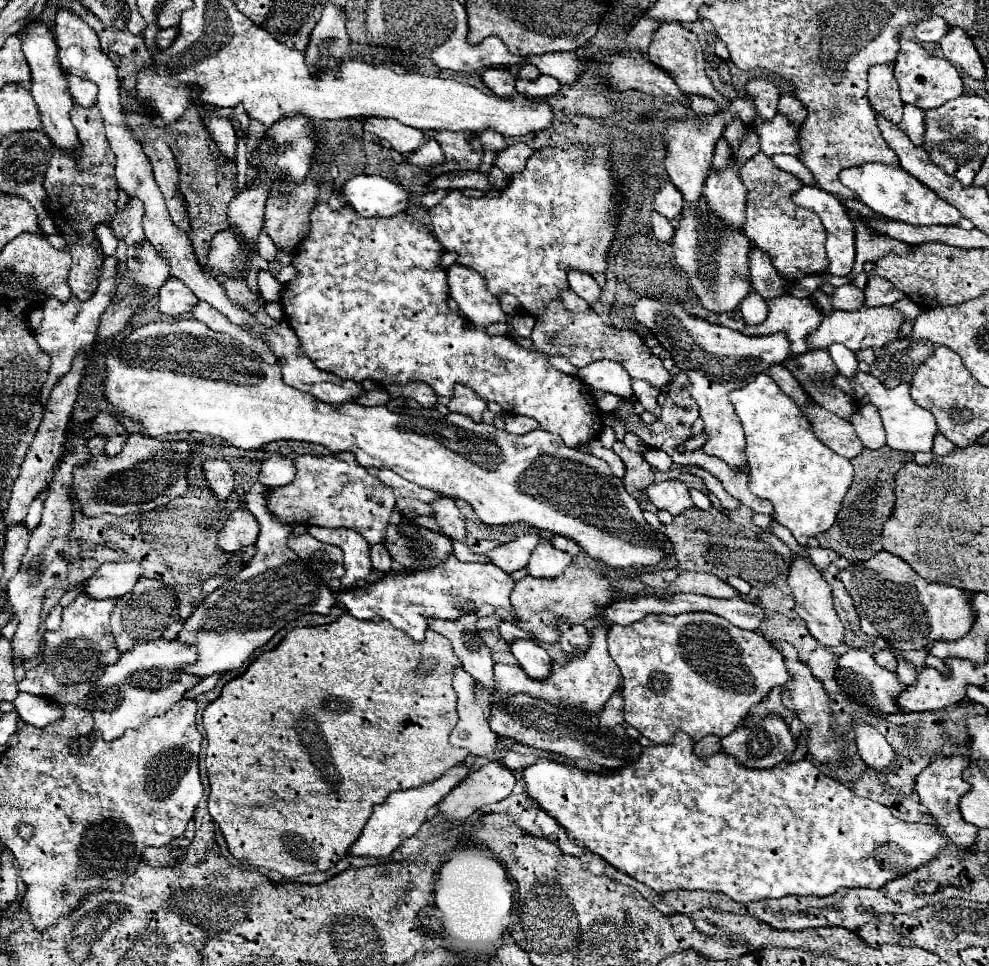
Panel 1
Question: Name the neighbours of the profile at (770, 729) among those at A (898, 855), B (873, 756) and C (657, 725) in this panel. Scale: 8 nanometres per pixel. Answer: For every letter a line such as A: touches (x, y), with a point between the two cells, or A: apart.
A: touches (752, 767)
B: apart
C: touches (737, 728)

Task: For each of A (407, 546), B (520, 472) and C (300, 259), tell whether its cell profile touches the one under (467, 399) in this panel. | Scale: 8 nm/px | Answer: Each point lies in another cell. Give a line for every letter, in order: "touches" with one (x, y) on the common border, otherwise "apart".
A: apart
B: touches (466, 415)
C: touches (470, 388)

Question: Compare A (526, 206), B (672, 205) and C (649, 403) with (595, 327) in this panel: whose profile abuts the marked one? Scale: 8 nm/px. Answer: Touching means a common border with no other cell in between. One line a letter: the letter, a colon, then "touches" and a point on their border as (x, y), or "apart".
A: touches (553, 302)
B: apart
C: touches (646, 382)

